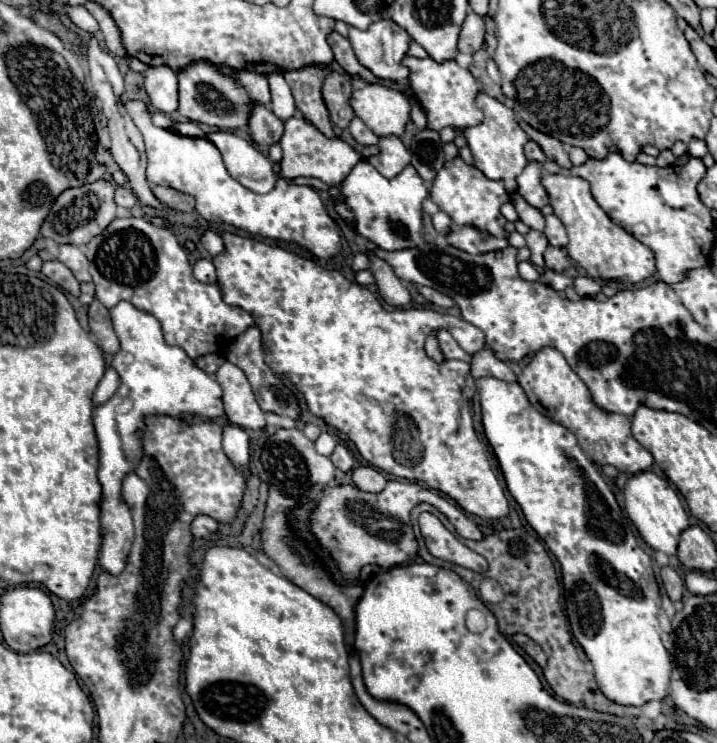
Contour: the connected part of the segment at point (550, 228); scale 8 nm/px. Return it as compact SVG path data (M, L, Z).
M549 214L547 218L545 218L545 234L547 234L547 238L549 238L549 244L551 246L559 246L559 248L565 248L567 246L567 242L569 242L569 238L567 238L567 230L565 230L565 226L563 226L563 222L555 216L555 214Z

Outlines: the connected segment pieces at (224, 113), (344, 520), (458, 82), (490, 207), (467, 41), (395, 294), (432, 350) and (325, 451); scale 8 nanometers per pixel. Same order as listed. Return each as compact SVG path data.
M197 62L177 72L179 76L179 108L177 112L193 122L203 122L219 130L247 128L253 104L267 105L271 102L271 92L267 78L257 72L237 70L231 74L219 72L207 62Z
M389 480L385 490L379 494L369 494L369 492L365 494L355 484L327 486L309 514L309 528L313 538L337 562L343 580L357 580L359 570L367 564L389 568L405 564L417 556L417 540L415 534L411 534L409 512L419 502L429 502L435 508L439 508L447 516L447 520L455 526L459 536L481 540L483 536L481 530L465 516L465 512L457 504L445 500L439 492L431 488L423 488L415 482L401 482L401 480Z
M405 56L403 64L409 68L409 86L413 88L415 96L427 110L427 126L431 130L441 130L445 126L451 128L471 128L481 124L483 112L477 108L475 98L479 94L479 82L473 78L473 74L465 68L461 68L455 60L435 62L433 58L413 58Z
M461 156L443 164L441 172L433 180L433 188L431 188L429 196L445 214L451 216L451 220L457 226L473 224L475 228L481 228L481 230L485 230L493 236L509 238L509 232L505 230L507 220L499 212L499 208L505 202L509 202L509 194L507 194L505 186L501 184L501 180L489 180L481 170L477 170L475 166L465 164Z
M469 12L459 34L459 44L457 44L459 52L467 54L477 52L483 46L483 38L485 38L485 18L475 12Z
M371 256L371 268L369 268L375 276L375 282L377 282L377 288L379 288L379 294L381 298L389 304L389 306L395 306L395 308L403 308L411 302L411 294L409 290L401 284L401 280L395 276L393 268L377 258L377 256Z
M433 330L429 336L427 336L427 342L425 342L425 352L429 358L433 358L435 362L445 362L443 354L441 354L441 348L439 348L439 340L437 340L437 334L439 330Z
M321 432L321 436L315 442L317 452L321 452L323 456L331 456L333 450L335 450L335 446L337 446L337 440L329 432Z

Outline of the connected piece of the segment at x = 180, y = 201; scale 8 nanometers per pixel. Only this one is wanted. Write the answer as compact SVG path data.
M151 186L153 194L157 196L157 200L169 208L175 208L175 210L181 210L181 212L191 212L195 210L195 200L175 188L167 188L167 186Z

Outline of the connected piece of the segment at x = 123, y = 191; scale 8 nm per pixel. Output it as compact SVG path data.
M117 186L117 192L115 192L115 202L119 206L125 206L125 208L133 208L133 204L137 202L133 190L129 186Z

